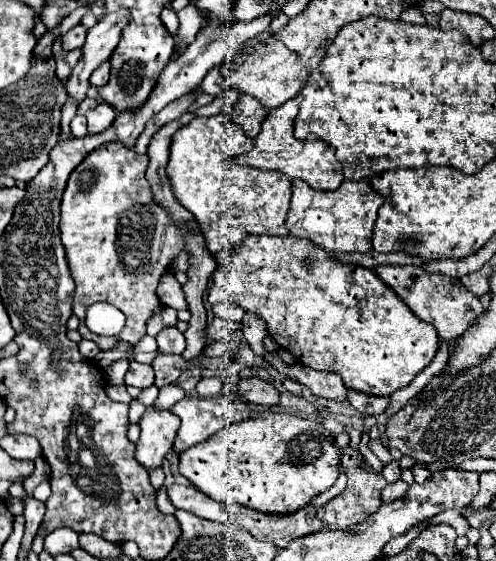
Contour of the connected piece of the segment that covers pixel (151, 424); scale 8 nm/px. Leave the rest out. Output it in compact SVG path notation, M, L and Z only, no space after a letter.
M149 407L143 413L139 427L141 437L137 441L135 457L143 467L153 469L163 463L163 457L173 447L175 433L179 429L179 419L169 409Z

